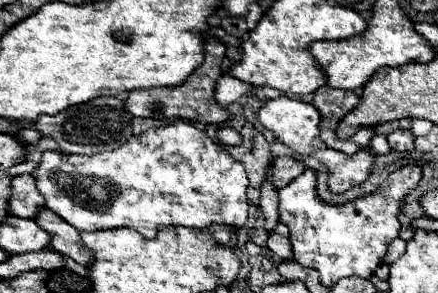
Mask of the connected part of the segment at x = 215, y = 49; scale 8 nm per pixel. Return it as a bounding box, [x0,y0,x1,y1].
[126,41,230,123]

